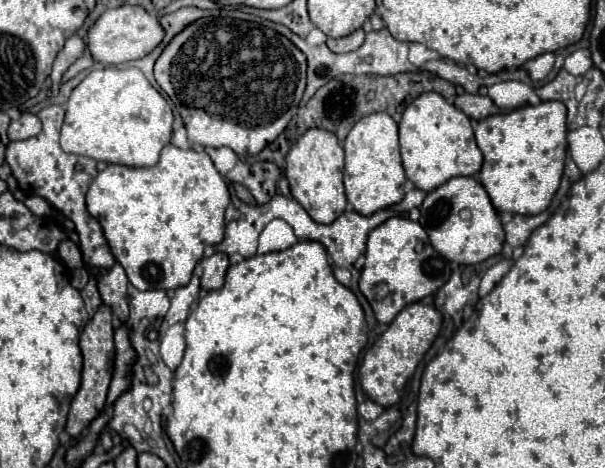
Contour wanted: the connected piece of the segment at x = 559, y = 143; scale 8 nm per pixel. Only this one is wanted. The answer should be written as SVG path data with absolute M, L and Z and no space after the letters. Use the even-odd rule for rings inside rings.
M556 100L541 101L538 106L522 106L504 116L496 114L496 116L490 116L490 118L478 122L476 142L484 154L480 182L486 188L488 196L492 200L492 206L498 212L534 216L534 214L544 212L550 206L550 202L560 186L560 178L562 178L562 170L564 170L566 132L568 132L566 130L566 106ZM548 150L556 156L556 162L548 162Z

